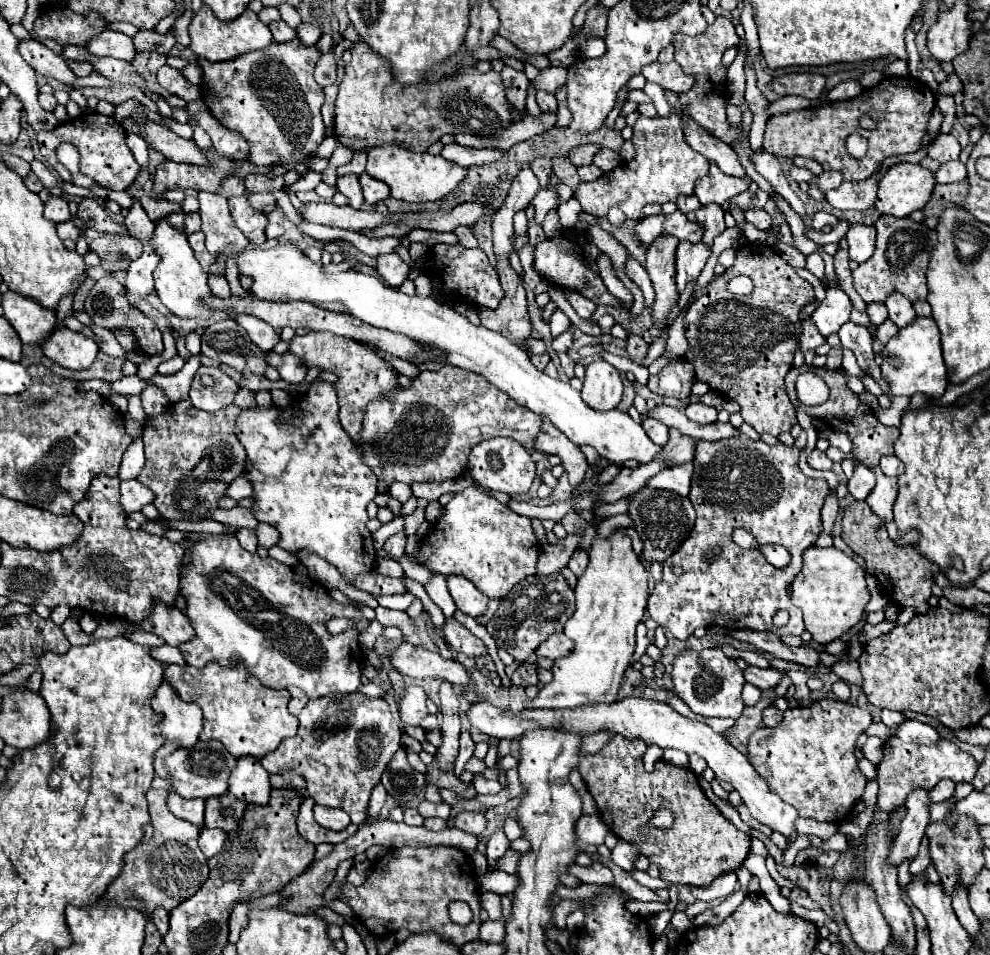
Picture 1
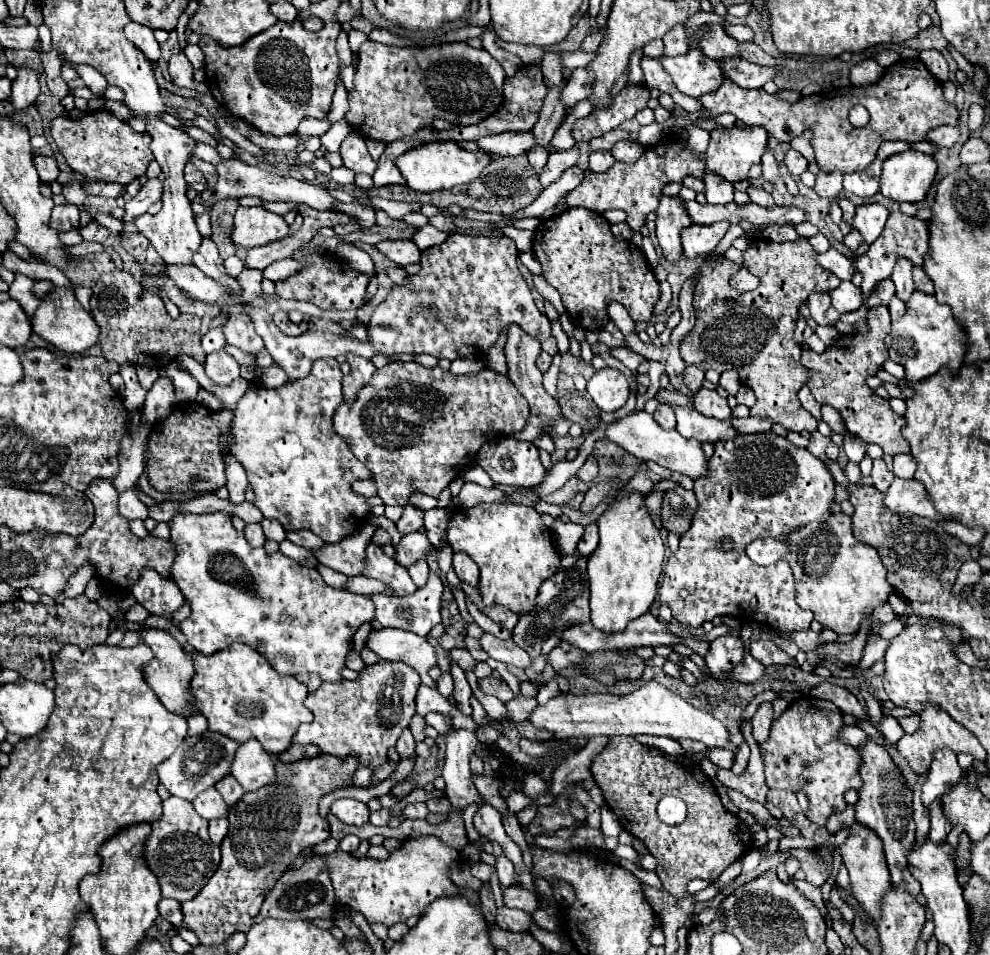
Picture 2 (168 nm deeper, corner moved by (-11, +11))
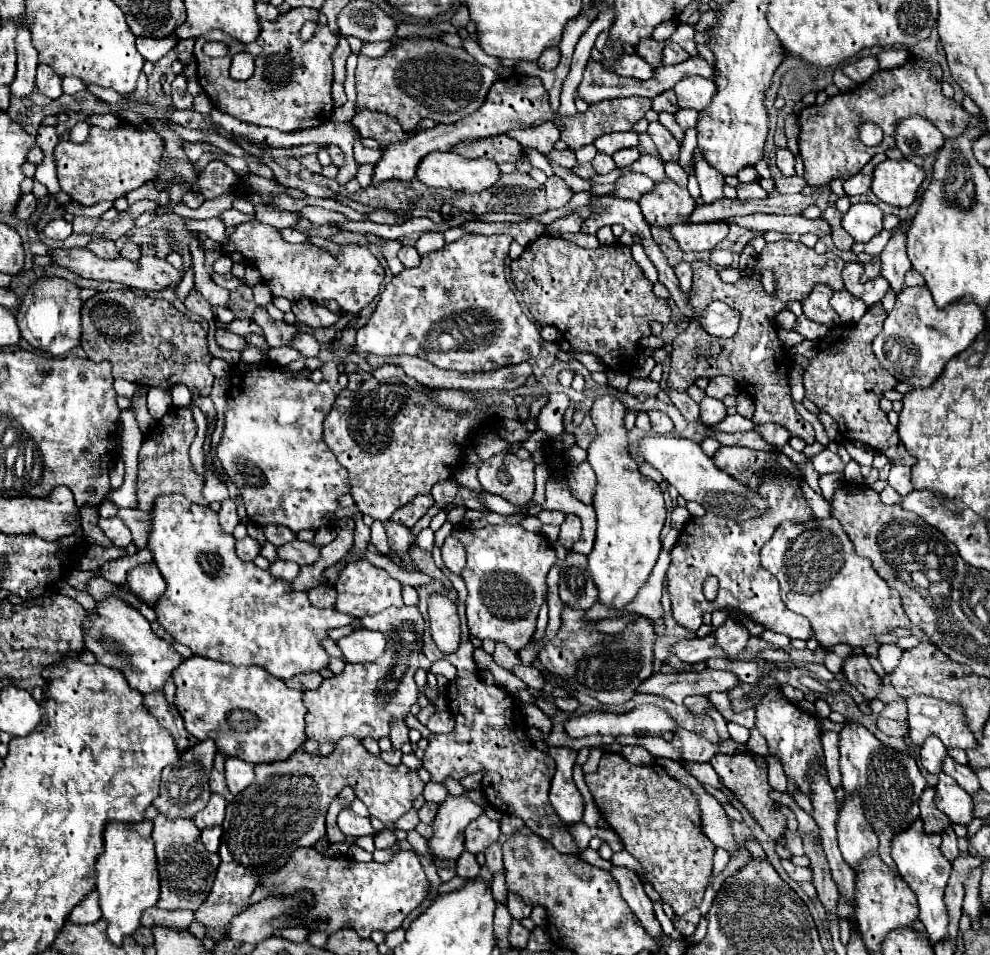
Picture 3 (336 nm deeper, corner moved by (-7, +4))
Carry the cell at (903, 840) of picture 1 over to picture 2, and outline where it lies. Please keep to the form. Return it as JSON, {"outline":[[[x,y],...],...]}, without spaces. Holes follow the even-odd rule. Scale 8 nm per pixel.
{"outline":[[[938,749],[934,753],[928,779],[922,785],[922,801],[928,807],[934,799],[942,797],[952,785],[956,785],[962,777],[962,769],[956,761],[956,753],[952,749]]]}

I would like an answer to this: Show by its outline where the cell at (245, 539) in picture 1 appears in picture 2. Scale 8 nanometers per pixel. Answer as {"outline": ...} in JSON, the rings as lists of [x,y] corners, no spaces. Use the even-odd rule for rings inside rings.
{"outline":[[[246,525],[244,535],[246,535],[246,539],[248,539],[248,543],[252,547],[262,547],[264,541],[266,541],[264,531],[262,531],[262,525]]]}

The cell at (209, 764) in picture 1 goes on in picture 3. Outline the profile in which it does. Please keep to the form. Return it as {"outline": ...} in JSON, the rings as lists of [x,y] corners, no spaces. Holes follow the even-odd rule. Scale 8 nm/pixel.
{"outline":[[[204,740],[198,742],[196,746],[188,748],[188,752],[182,752],[182,766],[168,766],[162,770],[162,782],[160,782],[160,796],[154,800],[154,806],[168,818],[192,818],[196,812],[200,812],[208,800],[210,800],[210,772],[212,772],[212,762],[216,756],[218,748],[214,740]]]}

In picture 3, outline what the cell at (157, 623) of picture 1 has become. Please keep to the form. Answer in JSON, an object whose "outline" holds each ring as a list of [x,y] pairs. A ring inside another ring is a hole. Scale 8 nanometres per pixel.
{"outline":[[[152,562],[132,568],[128,572],[128,586],[148,606],[154,606],[166,592],[166,582],[160,576],[160,570]]]}

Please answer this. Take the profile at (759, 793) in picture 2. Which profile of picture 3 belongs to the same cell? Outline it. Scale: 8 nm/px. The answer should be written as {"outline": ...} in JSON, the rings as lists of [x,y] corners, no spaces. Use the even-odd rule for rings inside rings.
{"outline":[[[682,762],[682,766],[684,766],[696,780],[700,780],[702,784],[714,786],[714,788],[718,788],[718,790],[722,790],[722,792],[728,790],[728,788],[720,782],[716,770],[714,770],[708,762],[702,762],[702,764],[696,764],[696,762],[692,762],[692,764],[690,764],[690,762]]]}

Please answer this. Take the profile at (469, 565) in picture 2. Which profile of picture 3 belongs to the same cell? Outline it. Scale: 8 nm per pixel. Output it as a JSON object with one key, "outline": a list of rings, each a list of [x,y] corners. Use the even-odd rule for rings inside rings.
{"outline":[[[448,536],[446,542],[444,542],[444,546],[442,546],[442,560],[444,560],[444,566],[446,566],[450,572],[454,572],[456,576],[462,576],[462,570],[464,570],[464,566],[466,566],[464,546],[462,546],[456,538]]]}

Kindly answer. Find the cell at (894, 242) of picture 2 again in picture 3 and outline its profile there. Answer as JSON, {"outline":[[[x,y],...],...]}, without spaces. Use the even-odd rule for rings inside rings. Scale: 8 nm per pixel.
{"outline":[[[874,256],[872,262],[864,264],[864,276],[872,280],[872,278],[878,278],[880,274],[882,274],[882,260],[880,260],[880,256]]]}

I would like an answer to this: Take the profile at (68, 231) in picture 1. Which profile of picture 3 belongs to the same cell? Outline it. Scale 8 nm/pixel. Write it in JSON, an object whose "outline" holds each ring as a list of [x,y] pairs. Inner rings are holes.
{"outline":[[[104,236],[92,240],[88,246],[86,246],[90,252],[94,252],[96,256],[100,258],[118,258],[118,250],[116,250],[116,244],[112,240],[106,240]]]}

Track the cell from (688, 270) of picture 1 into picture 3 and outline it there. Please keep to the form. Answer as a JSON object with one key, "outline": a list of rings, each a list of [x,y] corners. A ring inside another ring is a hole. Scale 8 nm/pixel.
{"outline":[[[674,224],[670,232],[682,252],[700,252],[716,248],[716,244],[728,236],[728,224]]]}

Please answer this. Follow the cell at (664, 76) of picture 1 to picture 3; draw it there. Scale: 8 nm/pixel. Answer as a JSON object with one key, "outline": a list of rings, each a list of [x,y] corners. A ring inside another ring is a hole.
{"outline":[[[690,76],[690,78],[682,78],[674,86],[674,92],[676,92],[680,108],[704,110],[716,94],[716,84],[714,84],[714,80]]]}

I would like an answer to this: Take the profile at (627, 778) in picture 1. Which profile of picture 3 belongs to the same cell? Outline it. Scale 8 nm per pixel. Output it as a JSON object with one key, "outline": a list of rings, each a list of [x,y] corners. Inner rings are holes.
{"outline":[[[606,752],[602,756],[598,770],[586,776],[586,784],[594,796],[594,802],[602,818],[620,836],[620,840],[624,842],[624,848],[634,858],[638,858],[640,864],[646,868],[646,878],[660,894],[660,898],[668,902],[678,916],[686,914],[690,908],[700,906],[704,896],[704,882],[712,874],[712,856],[716,852],[716,846],[702,832],[702,812],[698,808],[698,800],[694,798],[692,790],[686,788],[676,778],[672,778],[658,764],[632,766],[624,756],[614,752]]]}

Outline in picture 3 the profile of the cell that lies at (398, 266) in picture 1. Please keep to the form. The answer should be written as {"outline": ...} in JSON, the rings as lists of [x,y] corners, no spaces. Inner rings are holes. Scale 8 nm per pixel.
{"outline":[[[402,246],[398,250],[398,260],[406,266],[406,268],[414,268],[420,264],[420,254],[416,252],[414,246]]]}

